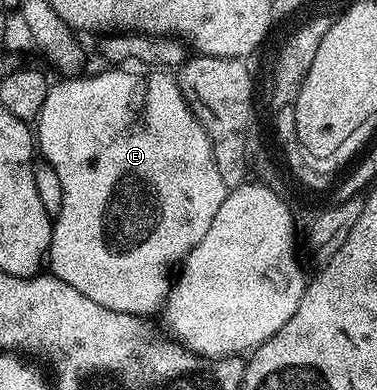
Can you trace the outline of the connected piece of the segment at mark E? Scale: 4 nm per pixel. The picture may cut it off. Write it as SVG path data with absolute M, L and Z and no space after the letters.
M106 69L91 79L83 77L66 77L51 86L48 97L44 97L44 109L36 120L36 147L41 158L56 169L60 176L60 186L64 188L64 201L60 213L53 220L52 241L48 252L48 267L60 281L72 285L76 293L84 293L88 301L96 301L96 305L104 305L104 309L112 309L129 315L149 316L148 313L166 302L166 294L172 286L172 272L181 264L186 255L196 245L200 245L200 237L208 233L212 221L220 205L224 205L224 197L228 188L220 177L220 169L214 164L214 151L210 148L210 136L200 125L200 121L186 104L186 98L178 87L177 78L162 69L154 69L145 79L134 69Z

